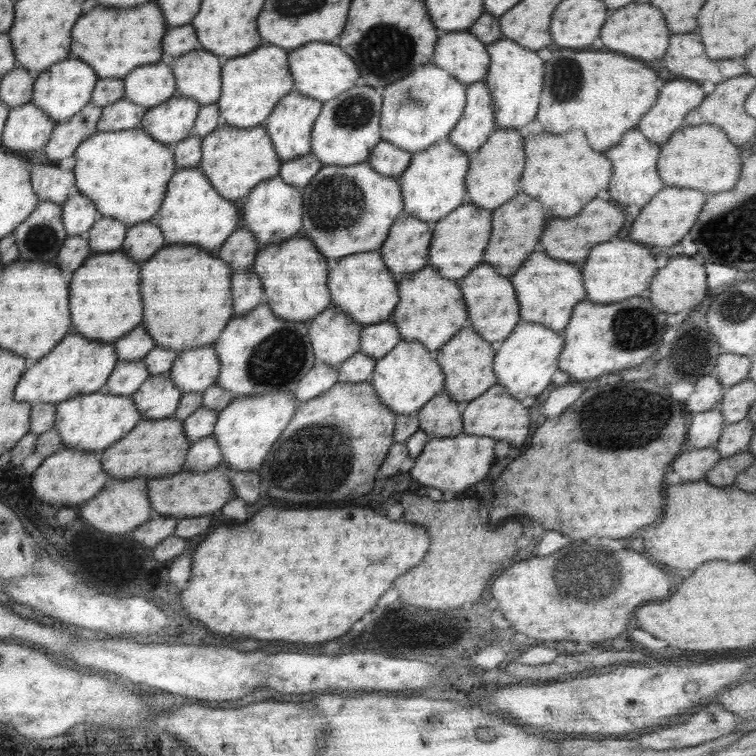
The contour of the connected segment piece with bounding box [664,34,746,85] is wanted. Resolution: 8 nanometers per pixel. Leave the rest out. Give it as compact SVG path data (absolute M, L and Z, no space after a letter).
M672 34L670 48L664 56L664 68L680 79L698 84L709 80L717 85L746 74L745 66L736 60L708 60L698 34Z

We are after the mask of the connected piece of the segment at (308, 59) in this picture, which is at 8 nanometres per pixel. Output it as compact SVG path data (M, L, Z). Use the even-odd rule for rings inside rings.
M309 42L289 52L288 64L291 78L294 79L292 93L300 93L305 97L320 102L328 102L346 90L350 90L360 78L358 65L335 42Z

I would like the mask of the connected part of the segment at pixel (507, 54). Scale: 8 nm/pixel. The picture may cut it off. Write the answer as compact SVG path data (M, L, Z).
M500 39L487 45L490 64L484 82L490 89L498 129L516 129L530 124L537 115L542 96L545 62L537 51L525 49L517 42Z

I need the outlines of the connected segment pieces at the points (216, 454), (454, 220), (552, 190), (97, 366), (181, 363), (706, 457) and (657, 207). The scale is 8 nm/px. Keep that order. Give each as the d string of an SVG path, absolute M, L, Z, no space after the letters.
M207 436L191 443L187 452L184 471L203 473L216 468L223 462L218 441Z
M464 202L457 210L438 220L432 225L433 235L427 266L435 268L444 278L450 280L464 278L474 266L483 262L492 230L491 218L492 211L482 210L474 204Z
M568 130L564 134L528 135L524 139L526 164L522 171L519 193L524 192L536 198L552 216L572 218L598 196L600 190L606 190L612 177L612 163L604 153L594 152L586 142L586 134L580 130Z
M70 332L46 356L29 364L15 386L14 398L30 405L57 405L71 398L100 392L118 361L112 344L99 343L76 332Z
M210 346L188 349L178 353L168 376L184 393L203 393L217 381L220 361Z
M714 448L687 449L674 462L674 472L688 482L706 480L707 472L721 459L721 454Z
M665 186L642 208L640 216L635 217L630 238L641 245L660 246L660 248L680 242L694 226L694 222L704 207L706 198L708 197L699 190Z

